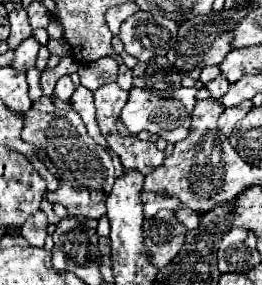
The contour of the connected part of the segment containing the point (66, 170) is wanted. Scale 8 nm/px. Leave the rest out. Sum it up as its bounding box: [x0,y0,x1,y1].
[21,102,115,218]

